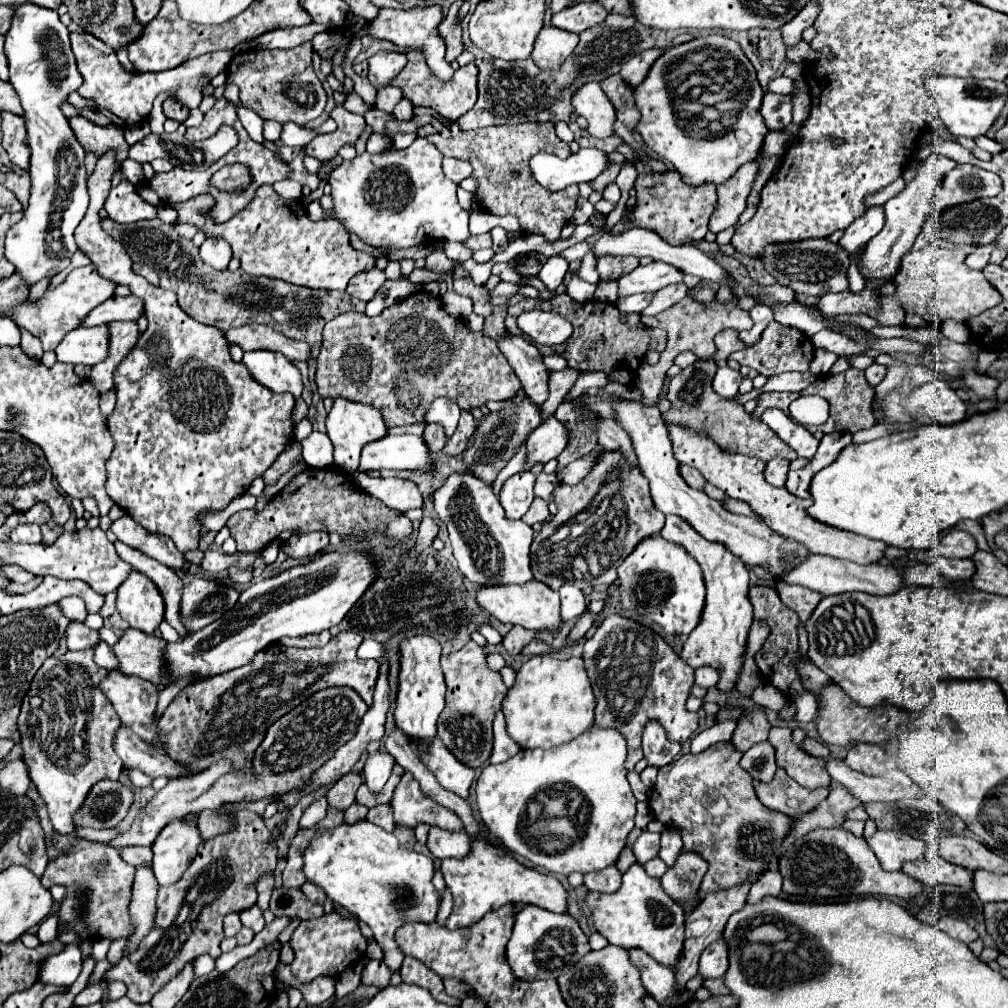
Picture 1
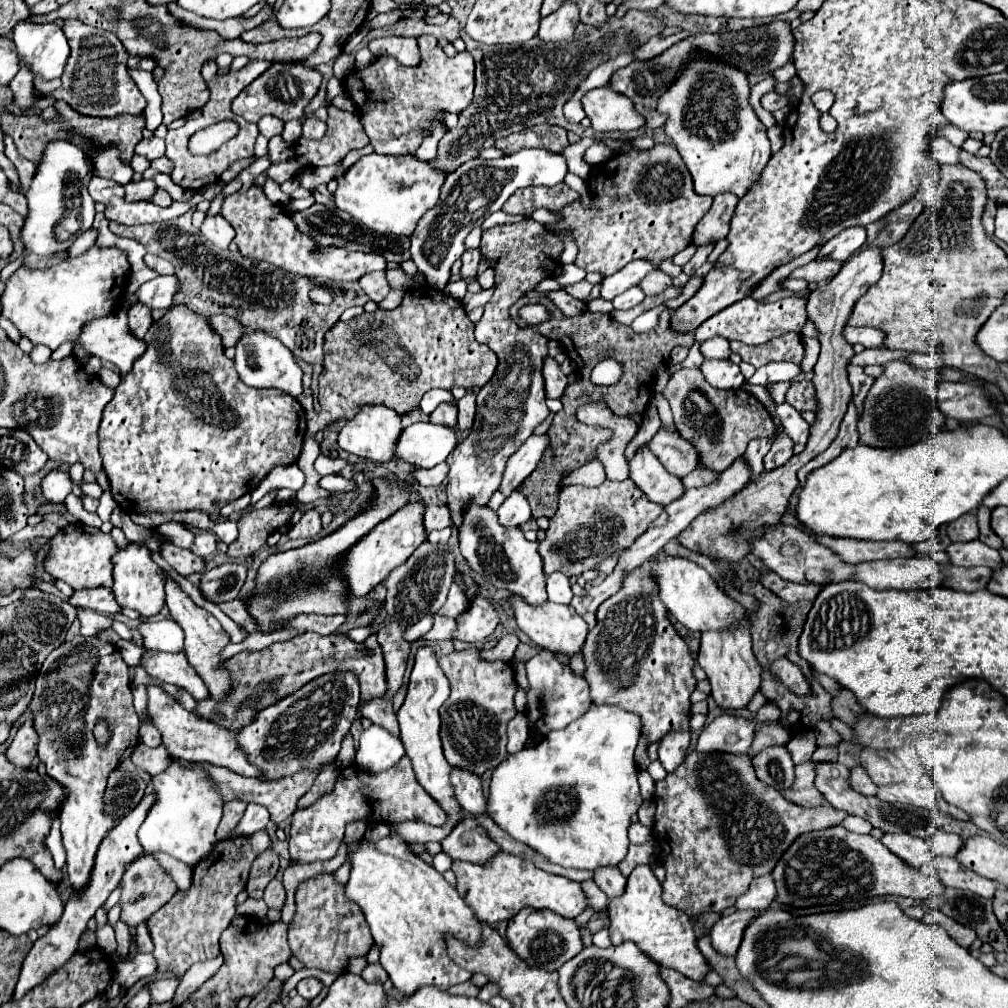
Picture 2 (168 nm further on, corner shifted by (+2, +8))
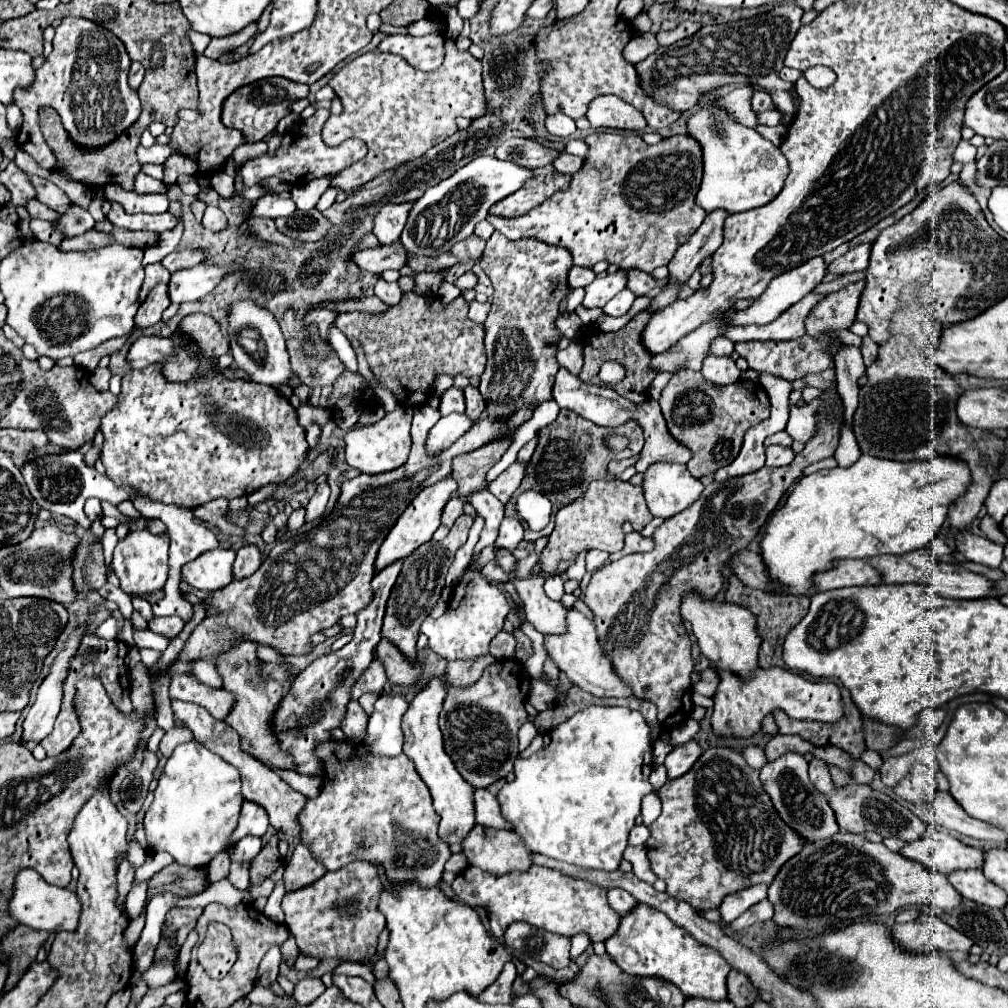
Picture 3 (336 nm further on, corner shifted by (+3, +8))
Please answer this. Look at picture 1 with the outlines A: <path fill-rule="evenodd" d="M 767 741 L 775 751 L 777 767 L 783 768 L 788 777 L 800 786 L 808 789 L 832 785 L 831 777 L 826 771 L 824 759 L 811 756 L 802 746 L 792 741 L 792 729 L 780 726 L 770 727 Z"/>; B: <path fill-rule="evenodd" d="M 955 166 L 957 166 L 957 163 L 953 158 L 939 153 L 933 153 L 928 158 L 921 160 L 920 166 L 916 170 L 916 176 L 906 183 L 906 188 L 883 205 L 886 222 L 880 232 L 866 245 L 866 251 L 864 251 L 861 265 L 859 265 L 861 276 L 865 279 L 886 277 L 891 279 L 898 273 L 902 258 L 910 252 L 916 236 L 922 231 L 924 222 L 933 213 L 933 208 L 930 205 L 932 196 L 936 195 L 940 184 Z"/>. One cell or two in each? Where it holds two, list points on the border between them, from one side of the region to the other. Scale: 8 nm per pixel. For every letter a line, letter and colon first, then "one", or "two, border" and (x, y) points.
A: one
B: one

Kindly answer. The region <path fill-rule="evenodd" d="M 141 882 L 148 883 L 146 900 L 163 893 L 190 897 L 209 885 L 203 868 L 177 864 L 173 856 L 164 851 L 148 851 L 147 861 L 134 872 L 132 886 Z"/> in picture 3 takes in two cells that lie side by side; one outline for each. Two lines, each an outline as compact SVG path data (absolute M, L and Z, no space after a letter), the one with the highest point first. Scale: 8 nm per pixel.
M148 851L147 861L134 872L132 886L146 882L153 874L174 863L175 860L171 854L164 851Z
M182 864L168 865L146 880L148 883L146 900L163 893L173 893L179 897L190 897L201 893L209 885L203 868L192 868Z

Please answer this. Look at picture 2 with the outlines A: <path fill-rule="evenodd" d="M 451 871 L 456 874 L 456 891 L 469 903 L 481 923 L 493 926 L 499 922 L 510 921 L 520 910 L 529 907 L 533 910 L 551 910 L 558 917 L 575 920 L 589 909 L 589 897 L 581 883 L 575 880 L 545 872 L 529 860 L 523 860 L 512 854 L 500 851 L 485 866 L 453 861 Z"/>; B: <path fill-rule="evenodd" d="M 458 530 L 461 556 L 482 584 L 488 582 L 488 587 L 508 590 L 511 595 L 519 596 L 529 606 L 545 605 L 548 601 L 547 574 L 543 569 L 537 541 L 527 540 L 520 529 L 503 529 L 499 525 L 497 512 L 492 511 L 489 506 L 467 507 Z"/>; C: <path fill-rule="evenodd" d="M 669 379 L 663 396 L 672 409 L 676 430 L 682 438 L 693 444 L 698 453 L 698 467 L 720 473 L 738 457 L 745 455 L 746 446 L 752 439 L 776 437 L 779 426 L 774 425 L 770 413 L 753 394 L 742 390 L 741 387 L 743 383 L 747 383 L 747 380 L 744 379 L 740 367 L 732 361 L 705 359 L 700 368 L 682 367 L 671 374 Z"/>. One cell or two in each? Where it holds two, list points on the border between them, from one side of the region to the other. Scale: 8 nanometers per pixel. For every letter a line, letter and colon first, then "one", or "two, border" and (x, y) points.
A: one
B: one
C: two, border (699, 368), (703, 377), (714, 387), (722, 389), (740, 387)

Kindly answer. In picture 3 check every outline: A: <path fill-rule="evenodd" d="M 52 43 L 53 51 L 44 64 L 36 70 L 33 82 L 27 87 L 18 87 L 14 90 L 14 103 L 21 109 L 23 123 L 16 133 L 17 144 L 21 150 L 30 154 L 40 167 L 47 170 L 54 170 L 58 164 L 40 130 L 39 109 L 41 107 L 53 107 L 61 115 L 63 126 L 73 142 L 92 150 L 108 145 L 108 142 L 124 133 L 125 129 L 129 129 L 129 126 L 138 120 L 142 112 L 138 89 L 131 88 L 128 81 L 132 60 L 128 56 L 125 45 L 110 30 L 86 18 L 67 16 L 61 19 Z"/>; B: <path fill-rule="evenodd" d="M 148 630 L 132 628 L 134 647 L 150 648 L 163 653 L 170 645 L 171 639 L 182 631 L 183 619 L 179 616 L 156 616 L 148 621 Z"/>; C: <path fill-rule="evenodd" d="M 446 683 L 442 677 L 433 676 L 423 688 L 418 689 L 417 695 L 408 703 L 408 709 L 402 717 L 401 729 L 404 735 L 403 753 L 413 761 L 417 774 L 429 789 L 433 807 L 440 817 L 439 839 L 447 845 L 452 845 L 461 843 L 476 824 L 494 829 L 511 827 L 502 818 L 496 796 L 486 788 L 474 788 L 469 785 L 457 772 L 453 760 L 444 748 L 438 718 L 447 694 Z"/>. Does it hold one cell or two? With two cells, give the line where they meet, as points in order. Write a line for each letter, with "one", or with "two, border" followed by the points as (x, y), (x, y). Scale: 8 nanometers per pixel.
A: one
B: two, border (149, 629), (162, 633), (170, 639)
C: two, border (474, 788), (472, 797), (476, 823)

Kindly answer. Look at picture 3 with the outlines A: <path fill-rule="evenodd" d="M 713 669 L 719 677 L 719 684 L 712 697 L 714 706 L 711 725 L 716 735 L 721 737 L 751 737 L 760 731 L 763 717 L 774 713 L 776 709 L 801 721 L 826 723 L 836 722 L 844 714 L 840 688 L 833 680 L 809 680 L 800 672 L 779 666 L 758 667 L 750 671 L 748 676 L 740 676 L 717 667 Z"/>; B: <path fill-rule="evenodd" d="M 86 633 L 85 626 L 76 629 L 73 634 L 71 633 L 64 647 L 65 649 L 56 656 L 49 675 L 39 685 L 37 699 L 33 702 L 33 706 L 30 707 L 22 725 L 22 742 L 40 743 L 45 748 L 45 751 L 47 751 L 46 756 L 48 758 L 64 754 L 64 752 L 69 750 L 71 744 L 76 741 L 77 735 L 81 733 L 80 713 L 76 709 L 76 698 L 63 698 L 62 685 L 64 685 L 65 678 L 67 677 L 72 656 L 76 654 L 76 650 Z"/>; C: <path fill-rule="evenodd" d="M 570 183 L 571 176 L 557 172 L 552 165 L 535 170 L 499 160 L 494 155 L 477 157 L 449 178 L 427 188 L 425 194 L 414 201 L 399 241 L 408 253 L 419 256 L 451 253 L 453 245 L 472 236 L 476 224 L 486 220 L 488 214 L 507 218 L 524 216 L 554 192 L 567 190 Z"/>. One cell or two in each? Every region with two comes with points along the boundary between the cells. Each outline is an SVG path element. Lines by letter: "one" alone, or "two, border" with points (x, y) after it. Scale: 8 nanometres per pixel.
A: one
B: two, border (63, 698), (52, 729), (40, 743)
C: two, border (535, 170), (532, 178), (520, 188), (497, 201), (488, 210), (490, 212)

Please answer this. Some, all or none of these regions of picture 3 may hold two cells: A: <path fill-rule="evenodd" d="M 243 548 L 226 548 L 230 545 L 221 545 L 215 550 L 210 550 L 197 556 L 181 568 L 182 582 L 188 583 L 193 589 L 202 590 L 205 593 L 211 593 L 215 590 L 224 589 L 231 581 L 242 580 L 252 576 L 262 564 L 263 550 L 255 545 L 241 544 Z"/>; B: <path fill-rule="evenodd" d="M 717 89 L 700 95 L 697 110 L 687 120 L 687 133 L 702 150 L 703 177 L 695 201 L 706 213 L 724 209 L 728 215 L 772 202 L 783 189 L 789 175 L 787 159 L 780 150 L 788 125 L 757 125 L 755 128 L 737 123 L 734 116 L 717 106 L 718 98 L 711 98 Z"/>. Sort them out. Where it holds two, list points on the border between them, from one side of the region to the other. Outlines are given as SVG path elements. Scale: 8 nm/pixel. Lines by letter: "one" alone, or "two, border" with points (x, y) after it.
A: two, border (237, 548), (231, 566), (233, 580)
B: two, border (754, 129), (767, 139), (779, 147)

